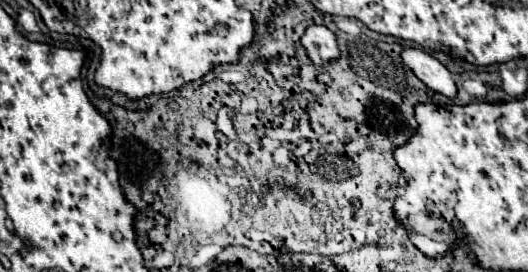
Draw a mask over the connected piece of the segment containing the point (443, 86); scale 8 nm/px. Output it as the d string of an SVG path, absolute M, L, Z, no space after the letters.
M403 48L403 62L413 70L413 74L423 80L433 92L439 92L447 98L457 96L457 86L451 72L431 54L417 48Z

